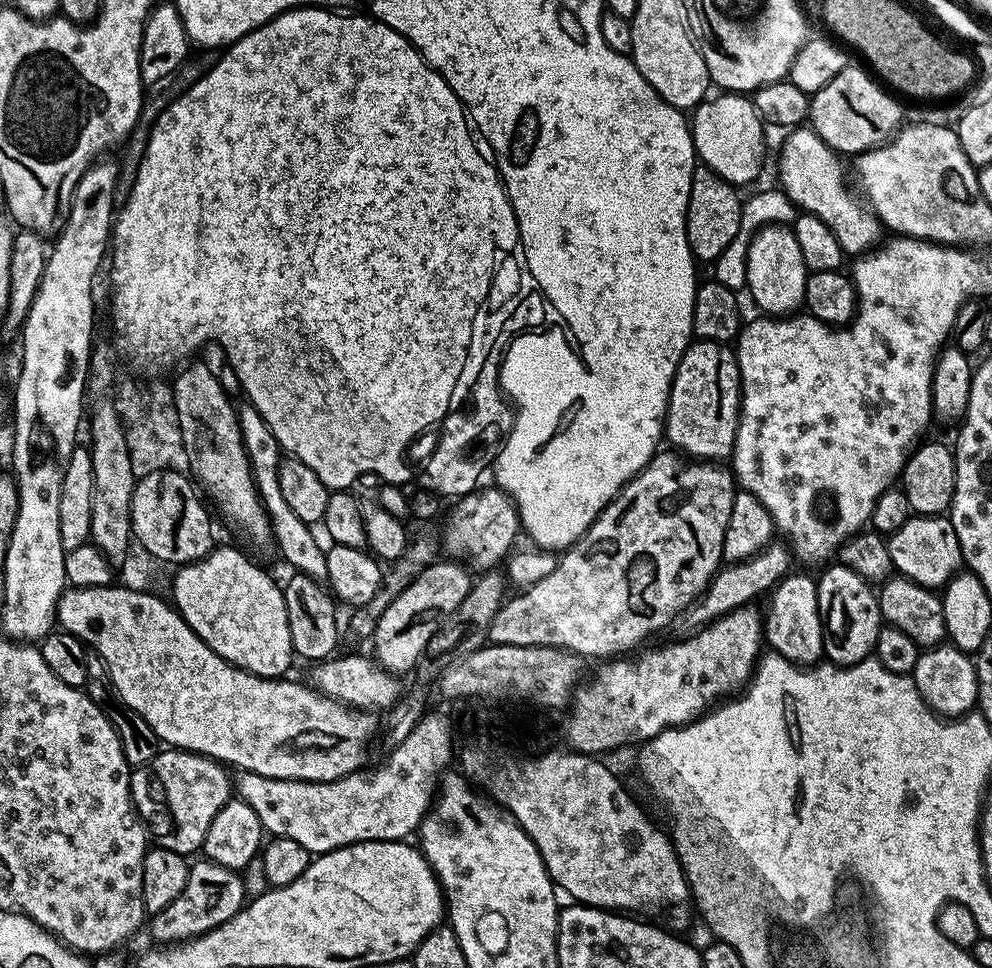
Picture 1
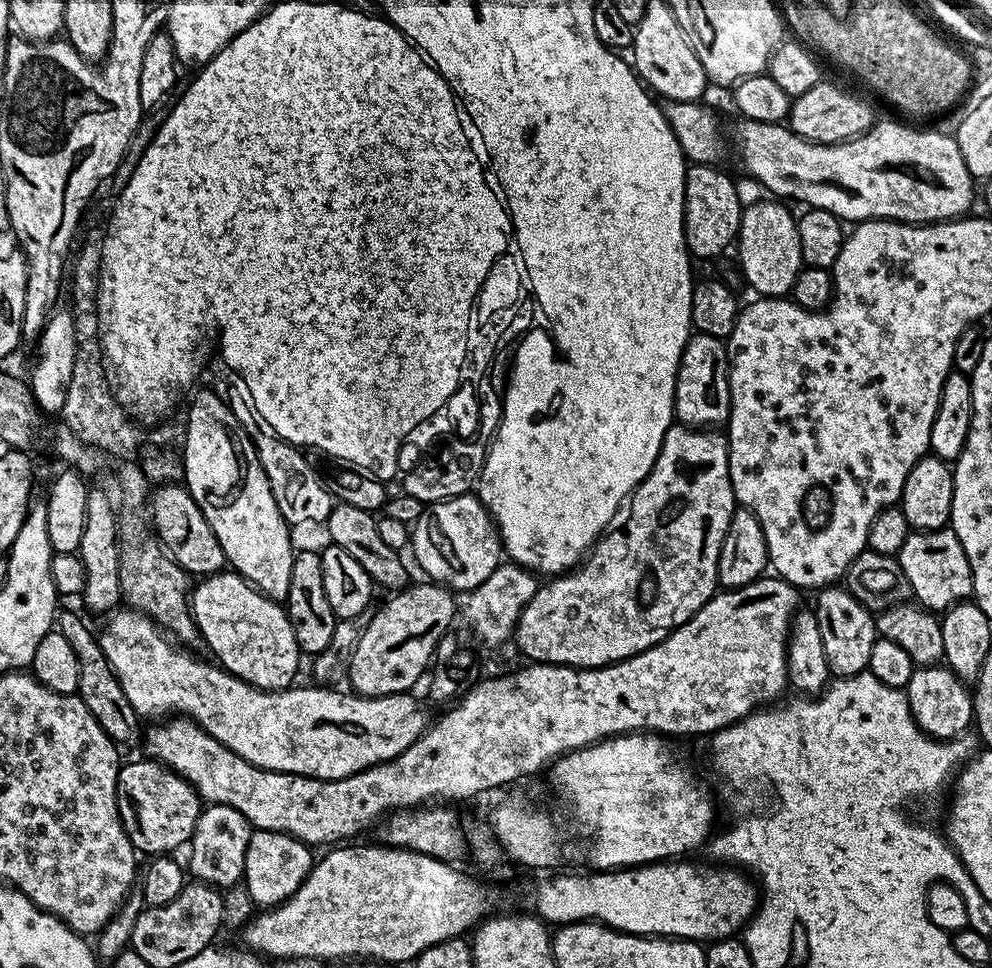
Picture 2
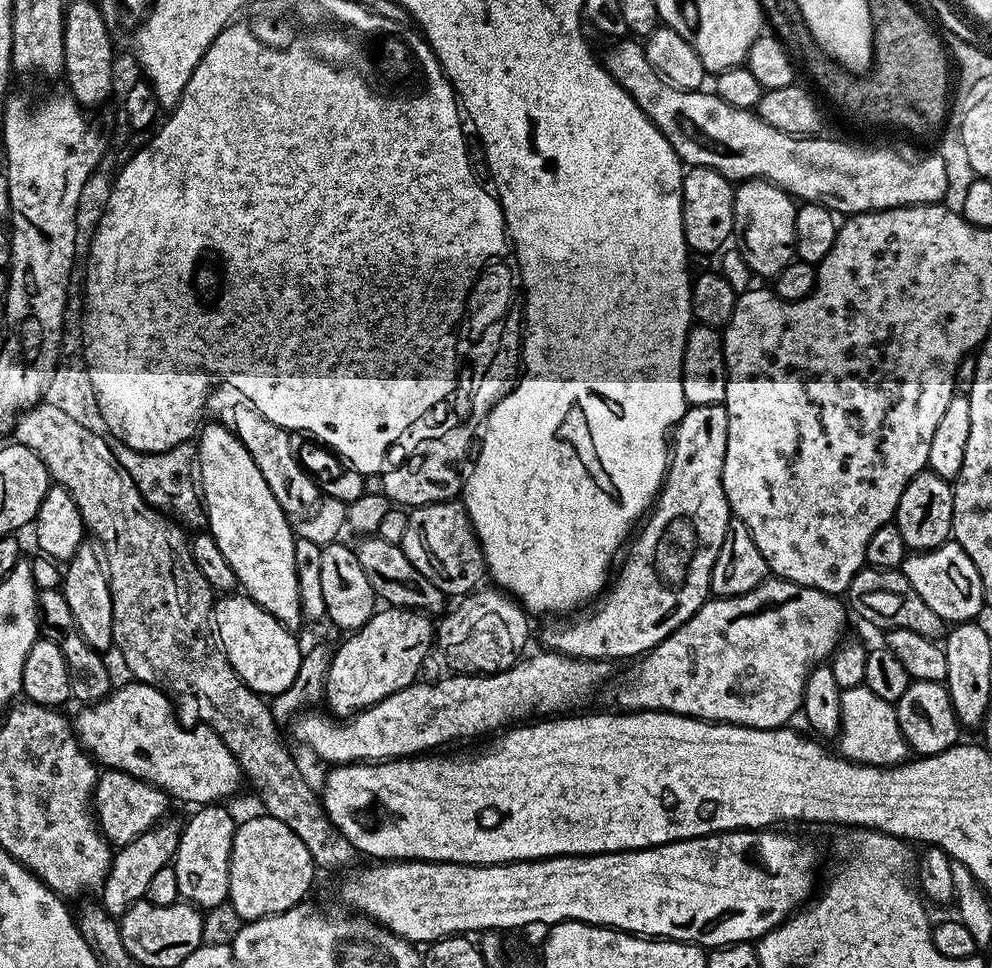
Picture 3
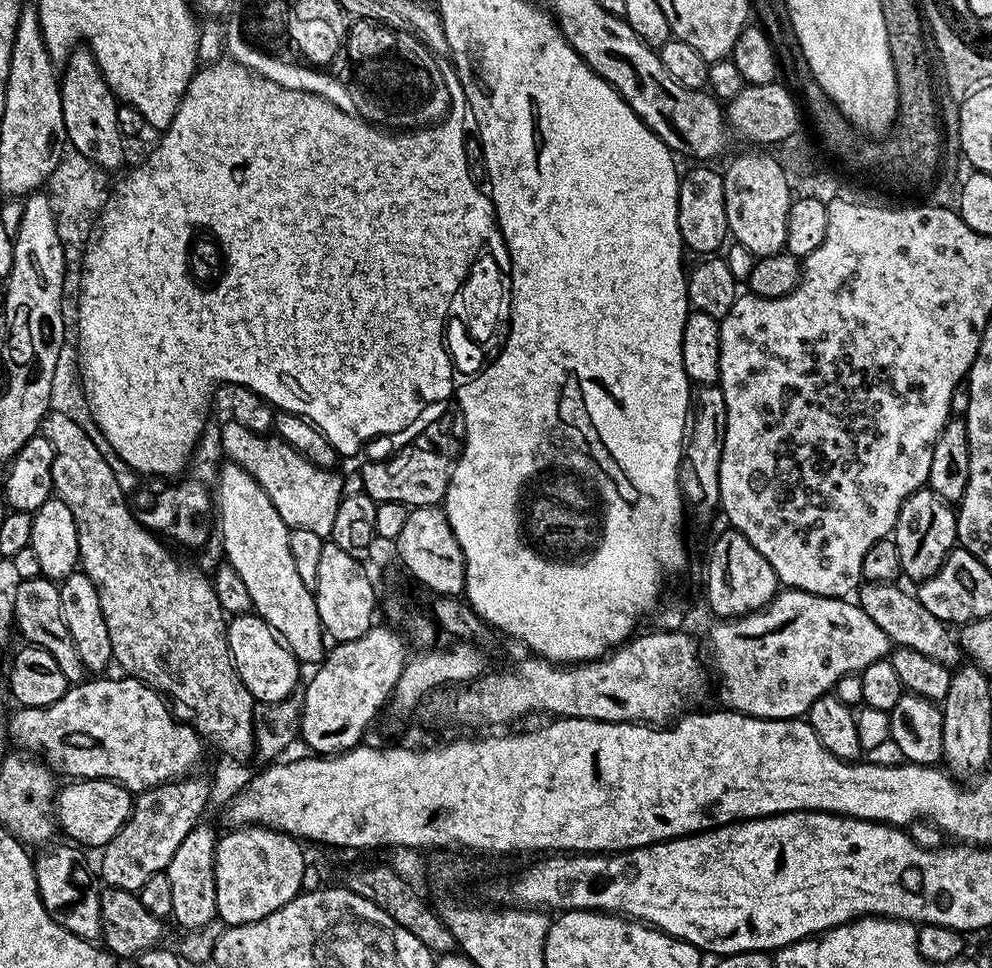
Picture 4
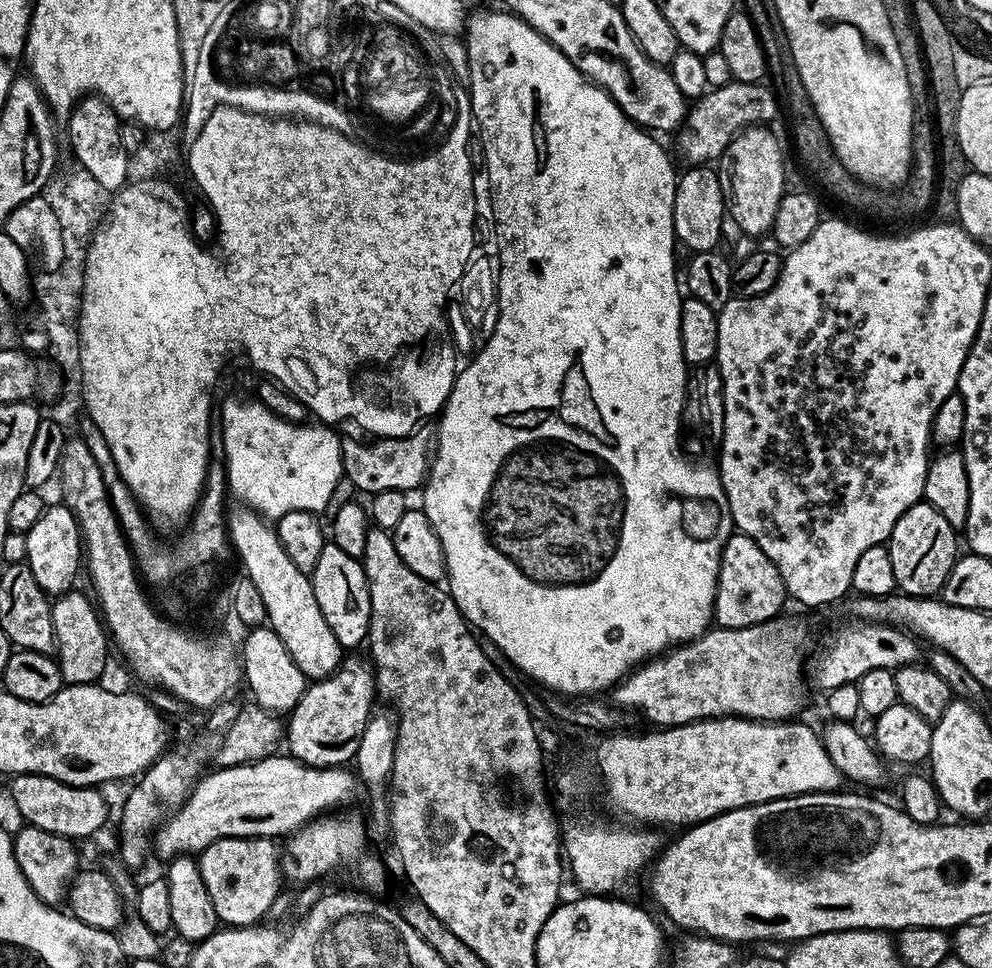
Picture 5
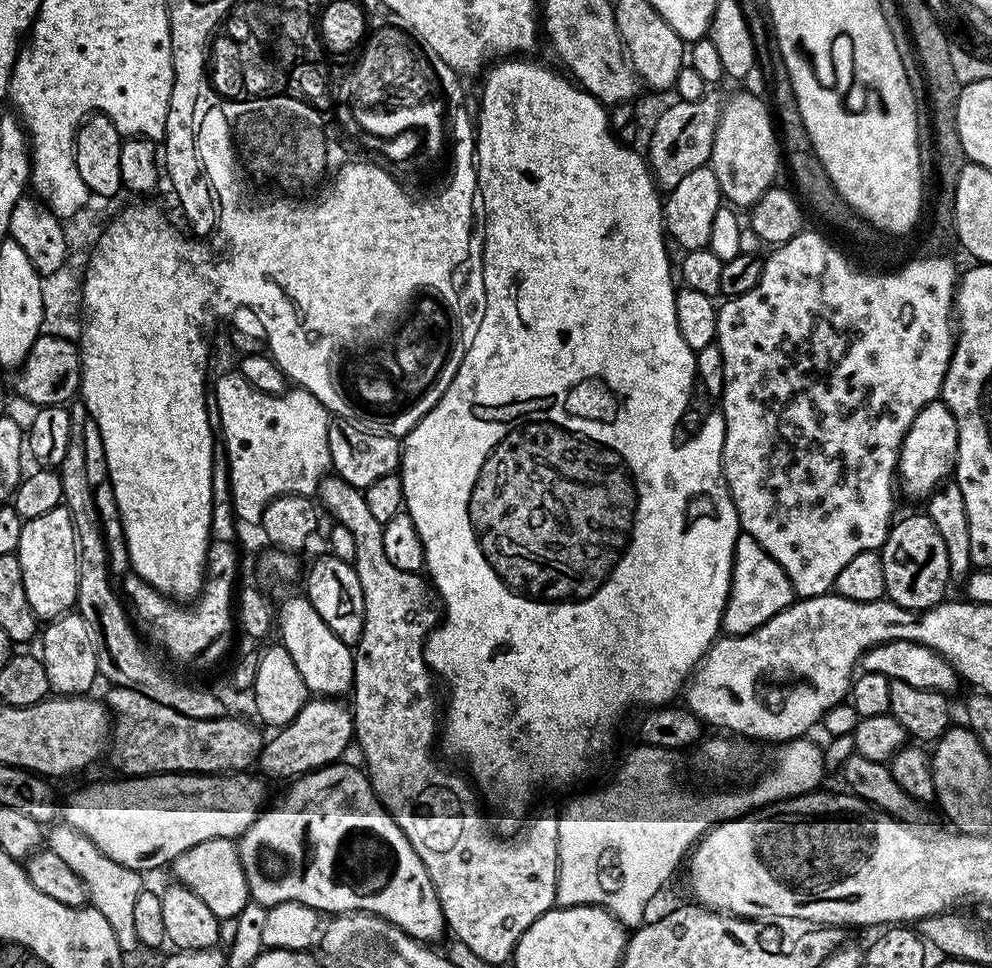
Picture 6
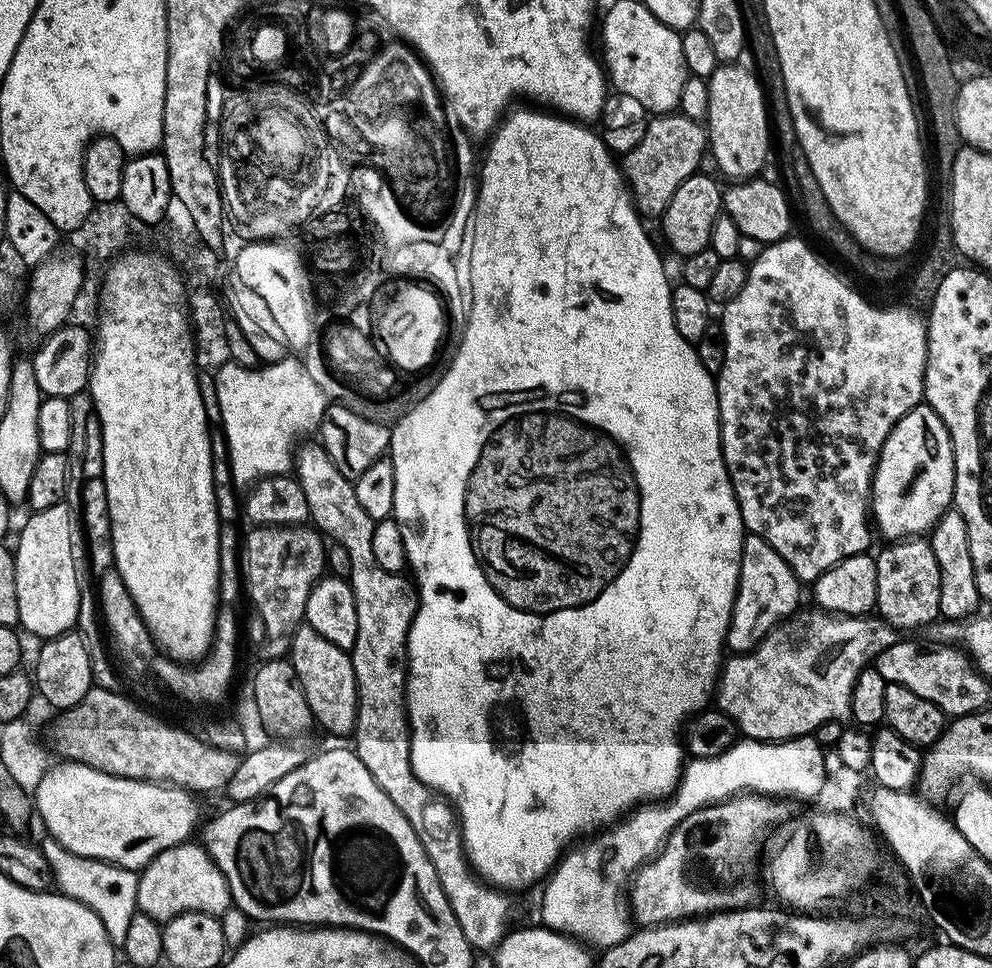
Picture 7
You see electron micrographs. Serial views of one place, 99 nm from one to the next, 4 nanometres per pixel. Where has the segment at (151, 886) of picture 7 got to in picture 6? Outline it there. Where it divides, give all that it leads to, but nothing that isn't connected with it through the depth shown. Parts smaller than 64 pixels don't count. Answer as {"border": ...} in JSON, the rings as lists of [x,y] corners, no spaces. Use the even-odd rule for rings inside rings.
{"border":[[[214,838],[210,842],[198,842],[198,846],[190,846],[190,850],[172,860],[170,871],[175,883],[198,894],[198,898],[202,898],[202,902],[206,902],[206,906],[210,906],[210,910],[214,910],[221,921],[236,918],[250,903],[244,872],[240,868],[240,857],[236,854],[236,844],[232,840]]]}

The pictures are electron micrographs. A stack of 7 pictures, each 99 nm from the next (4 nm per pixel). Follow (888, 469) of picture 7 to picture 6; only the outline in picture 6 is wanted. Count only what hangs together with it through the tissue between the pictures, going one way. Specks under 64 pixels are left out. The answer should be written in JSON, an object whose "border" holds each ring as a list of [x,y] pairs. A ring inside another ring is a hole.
{"border":[[[943,399],[931,400],[914,418],[900,447],[899,491],[903,495],[905,492],[912,500],[927,501],[932,491],[945,483],[955,469],[957,450],[958,422],[954,422],[954,414],[946,407]]]}

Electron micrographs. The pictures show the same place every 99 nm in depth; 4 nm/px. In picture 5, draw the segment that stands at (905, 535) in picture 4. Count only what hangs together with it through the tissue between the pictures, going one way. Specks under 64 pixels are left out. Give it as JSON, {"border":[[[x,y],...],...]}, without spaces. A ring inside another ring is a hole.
{"border":[[[927,502],[910,506],[910,510],[898,518],[892,536],[886,541],[897,589],[905,596],[935,597],[943,589],[950,570],[957,562],[956,536],[957,529],[952,528],[950,522],[934,510],[934,506]]]}

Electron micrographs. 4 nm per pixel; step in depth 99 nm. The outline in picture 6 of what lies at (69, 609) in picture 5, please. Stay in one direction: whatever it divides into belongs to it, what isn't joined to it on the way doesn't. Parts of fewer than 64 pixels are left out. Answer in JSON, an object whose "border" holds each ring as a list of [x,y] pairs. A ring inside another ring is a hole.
{"border":[[[73,610],[45,623],[38,640],[39,644],[38,655],[46,668],[48,687],[57,697],[83,696],[91,693],[92,683],[98,680],[98,640],[86,618],[82,618],[79,612]]]}

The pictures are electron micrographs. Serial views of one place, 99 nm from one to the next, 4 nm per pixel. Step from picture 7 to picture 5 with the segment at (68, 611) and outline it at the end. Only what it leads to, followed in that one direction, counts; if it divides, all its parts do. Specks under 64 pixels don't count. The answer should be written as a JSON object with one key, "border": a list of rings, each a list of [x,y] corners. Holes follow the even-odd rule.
{"border":[[[63,503],[45,507],[42,518],[26,533],[26,563],[34,574],[38,586],[55,598],[63,592],[73,591],[76,575],[82,572],[82,537],[76,515]]]}

